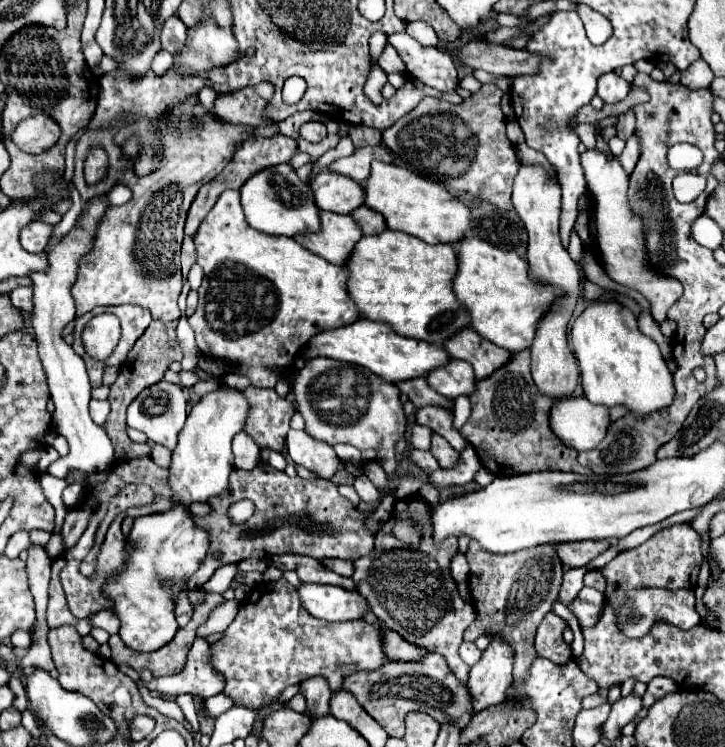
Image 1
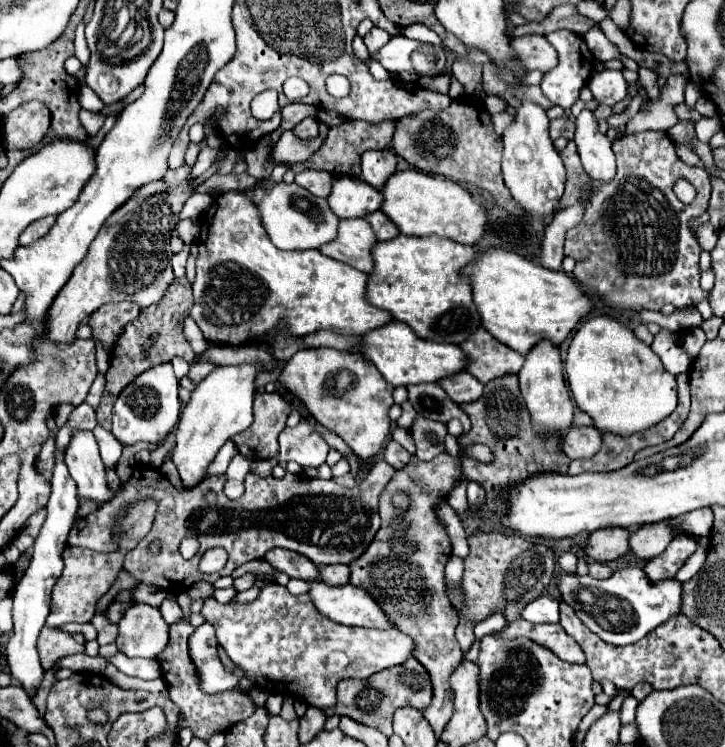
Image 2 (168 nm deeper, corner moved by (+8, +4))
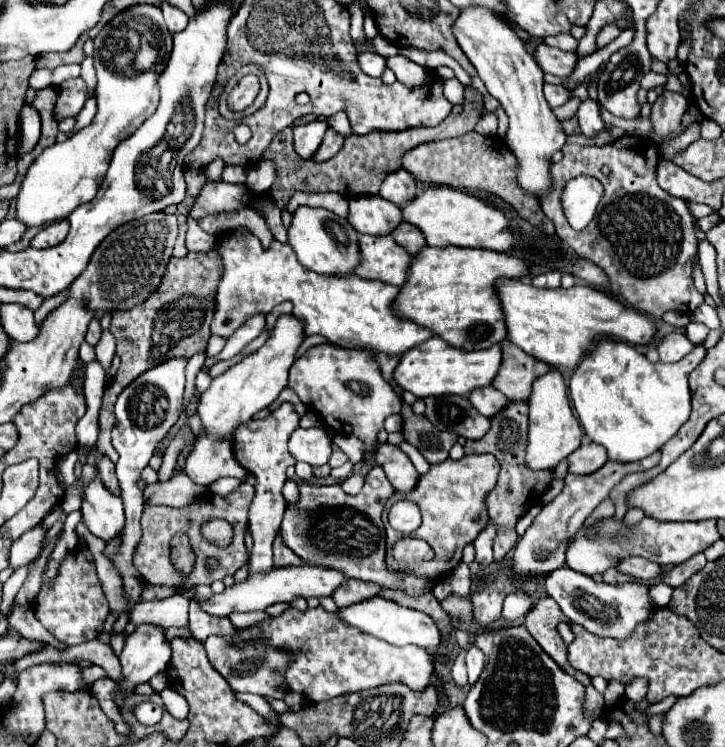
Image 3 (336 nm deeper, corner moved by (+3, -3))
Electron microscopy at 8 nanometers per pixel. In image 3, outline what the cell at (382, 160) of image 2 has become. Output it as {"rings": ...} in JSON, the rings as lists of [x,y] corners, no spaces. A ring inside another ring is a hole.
{"rings":[[[404,168],[388,174],[386,180],[382,182],[382,188],[380,188],[380,196],[390,200],[392,204],[396,204],[398,208],[406,206],[408,200],[414,198],[416,194],[418,194],[416,180]]]}

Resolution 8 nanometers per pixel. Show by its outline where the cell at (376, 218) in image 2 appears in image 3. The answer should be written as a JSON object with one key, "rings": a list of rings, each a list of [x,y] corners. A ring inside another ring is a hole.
{"rings":[[[402,222],[390,236],[396,238],[396,242],[412,256],[416,256],[426,246],[424,236],[420,234],[420,230],[416,230],[416,226],[412,226],[408,222]]]}

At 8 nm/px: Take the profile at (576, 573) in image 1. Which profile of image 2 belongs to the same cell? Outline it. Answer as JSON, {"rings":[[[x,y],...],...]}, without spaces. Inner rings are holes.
{"rings":[[[545,593],[523,609],[523,619],[531,623],[559,623],[559,601]]]}

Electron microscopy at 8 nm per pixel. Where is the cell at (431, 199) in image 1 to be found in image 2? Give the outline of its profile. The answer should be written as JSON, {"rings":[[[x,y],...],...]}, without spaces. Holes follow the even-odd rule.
{"rings":[[[405,169],[395,171],[379,191],[383,193],[381,211],[397,225],[399,233],[403,235],[437,235],[467,245],[475,245],[483,235],[487,223],[485,211],[473,201],[469,191],[449,179],[421,173],[417,169]]]}

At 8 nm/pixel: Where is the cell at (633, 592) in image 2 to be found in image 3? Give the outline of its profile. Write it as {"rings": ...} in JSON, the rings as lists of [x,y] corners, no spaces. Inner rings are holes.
{"rings":[[[558,568],[546,576],[544,582],[546,594],[554,598],[560,610],[576,624],[584,626],[596,636],[610,636],[610,638],[628,638],[636,624],[648,622],[650,616],[650,602],[648,602],[648,586],[640,582],[632,584],[606,584],[594,582],[590,576],[574,572],[570,568]]]}

